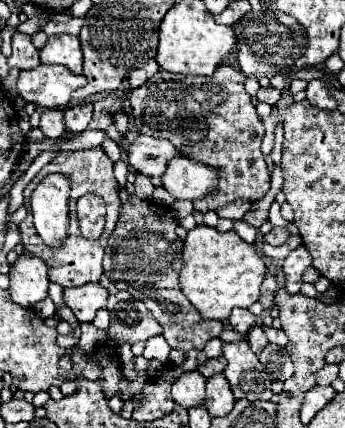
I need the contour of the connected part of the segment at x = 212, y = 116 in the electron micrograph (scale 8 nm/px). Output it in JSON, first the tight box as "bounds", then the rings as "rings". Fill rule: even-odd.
{"bounds":[129,65,269,213],"rings":[[[219,65],[209,77],[159,71],[129,95],[129,115],[139,133],[167,139],[183,157],[219,171],[217,187],[207,197],[193,201],[199,213],[235,199],[257,201],[269,191],[269,169],[259,149],[265,129],[243,83],[245,75],[231,65]]]}

